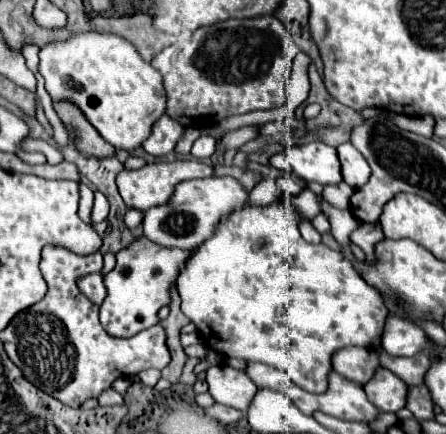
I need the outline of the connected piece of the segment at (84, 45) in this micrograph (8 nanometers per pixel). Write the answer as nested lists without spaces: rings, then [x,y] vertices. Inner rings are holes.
[[[79,32],[39,50],[39,74],[53,102],[71,102],[83,110],[95,130],[115,148],[133,152],[165,112],[161,74],[147,64],[131,42],[111,32]]]

